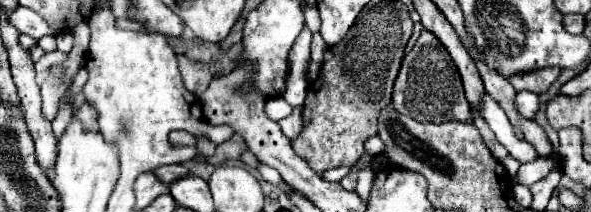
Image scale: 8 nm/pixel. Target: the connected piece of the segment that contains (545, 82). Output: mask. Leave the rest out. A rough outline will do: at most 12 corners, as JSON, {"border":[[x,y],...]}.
{"border":[[559,67],[513,75],[515,91],[545,93],[561,75]]}

